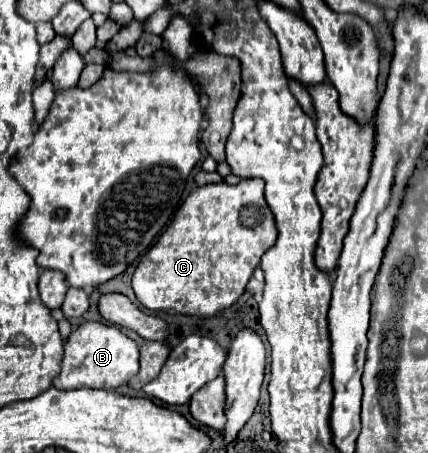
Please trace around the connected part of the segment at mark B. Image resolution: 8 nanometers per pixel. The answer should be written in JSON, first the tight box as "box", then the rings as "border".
{"box":[53,321,139,389],"border":[[[85,321],[65,341],[65,355],[61,361],[59,375],[53,379],[57,389],[117,389],[127,385],[129,379],[139,371],[139,345],[127,337],[119,327]]]}

